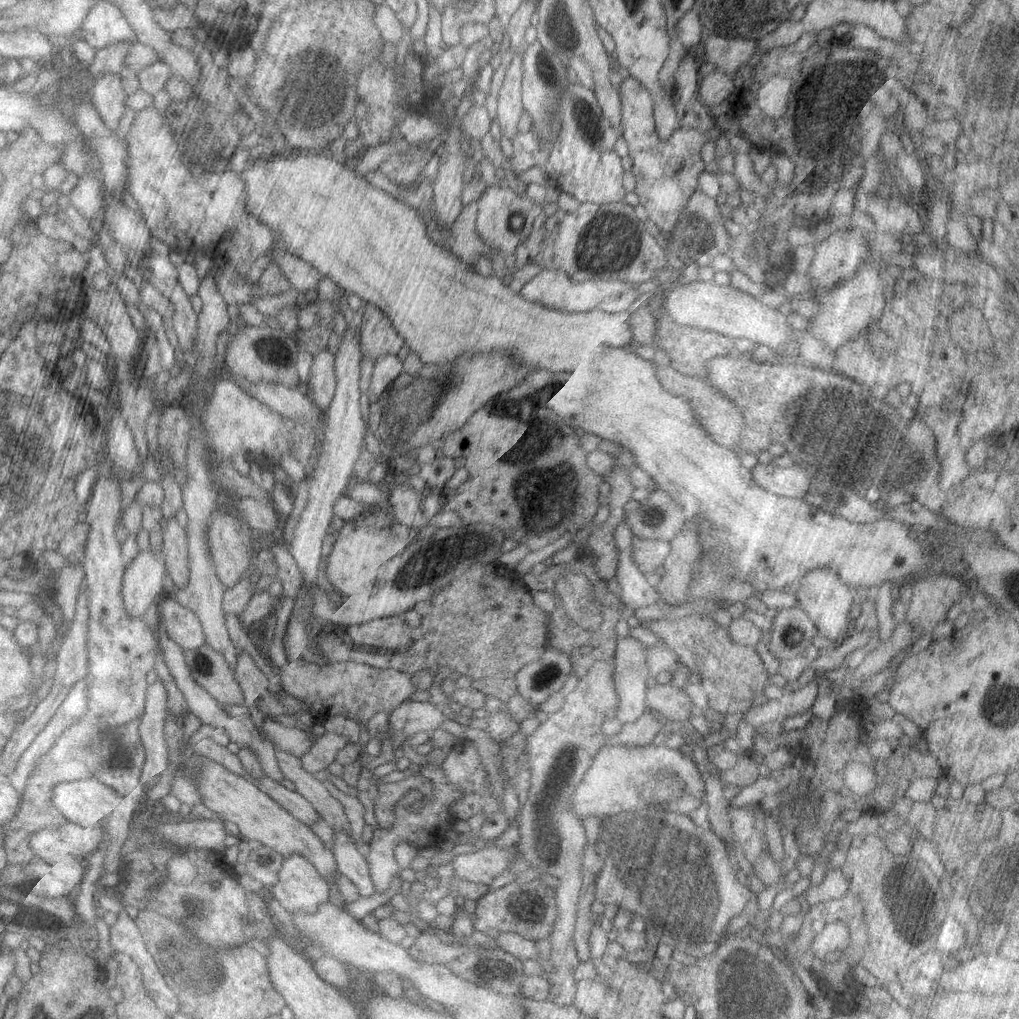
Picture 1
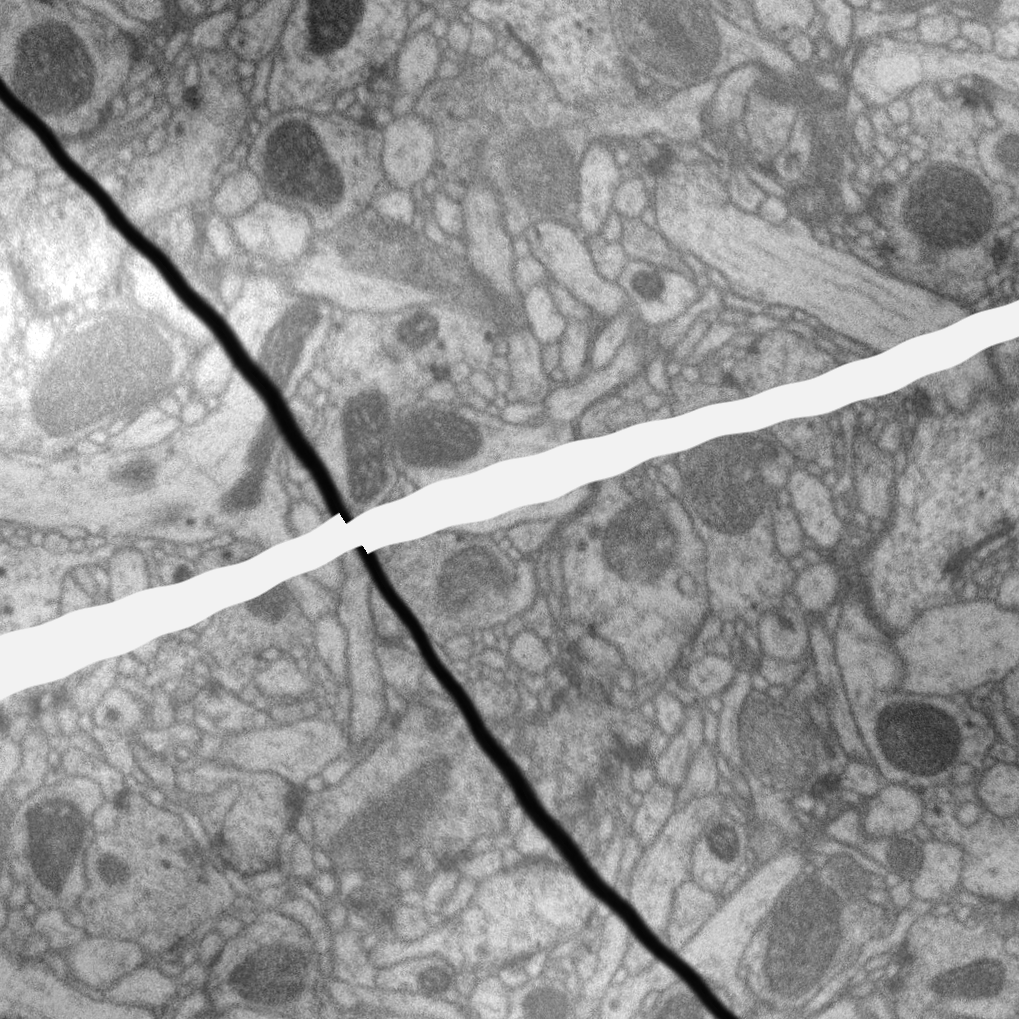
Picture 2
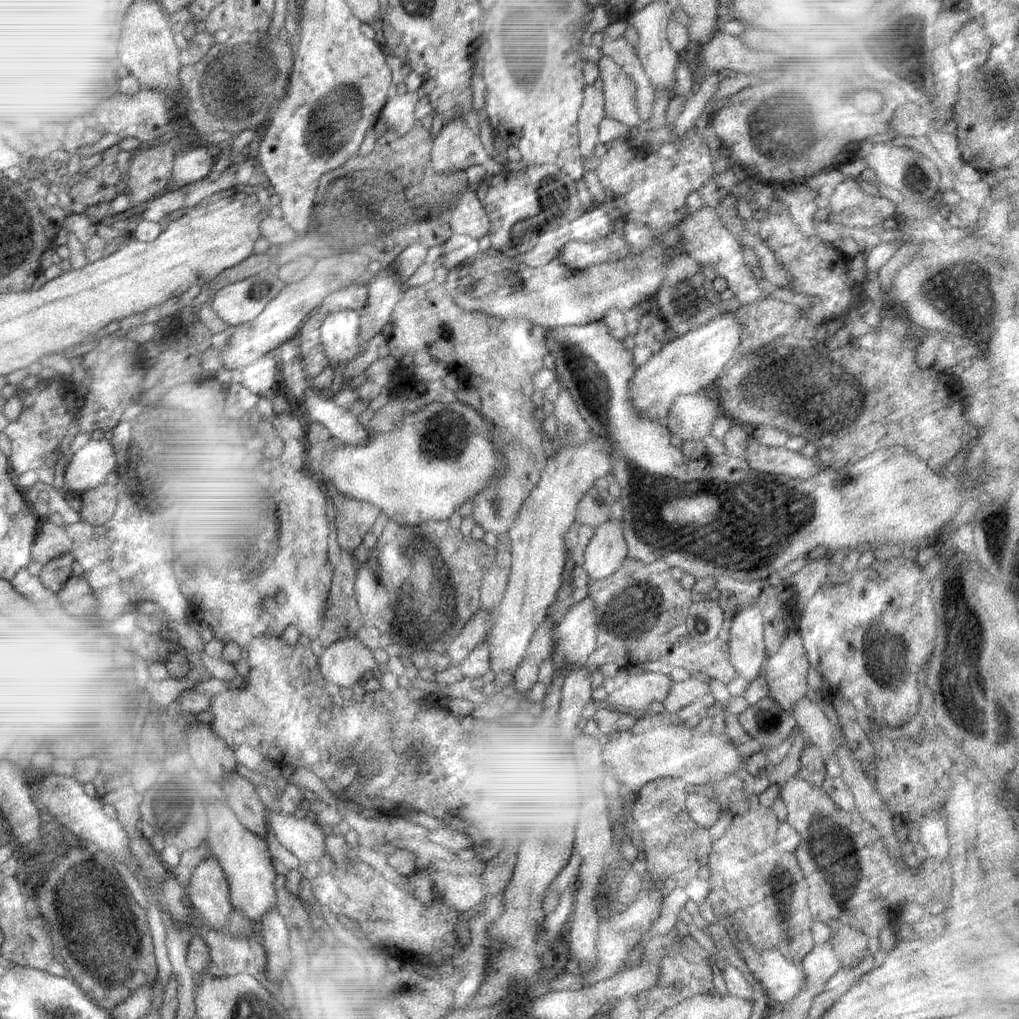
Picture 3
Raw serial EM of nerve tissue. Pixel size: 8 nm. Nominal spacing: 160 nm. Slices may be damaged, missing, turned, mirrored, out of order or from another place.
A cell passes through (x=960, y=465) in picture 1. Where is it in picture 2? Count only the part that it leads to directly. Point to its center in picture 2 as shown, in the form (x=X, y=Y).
(x=39, y=342)

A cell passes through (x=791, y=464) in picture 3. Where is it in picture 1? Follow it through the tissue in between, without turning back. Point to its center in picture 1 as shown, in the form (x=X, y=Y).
(x=791, y=482)

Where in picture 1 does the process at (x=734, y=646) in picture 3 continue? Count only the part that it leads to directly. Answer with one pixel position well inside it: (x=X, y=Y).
(x=822, y=598)

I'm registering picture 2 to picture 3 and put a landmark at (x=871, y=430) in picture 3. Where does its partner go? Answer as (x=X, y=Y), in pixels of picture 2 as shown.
(x=30, y=426)

